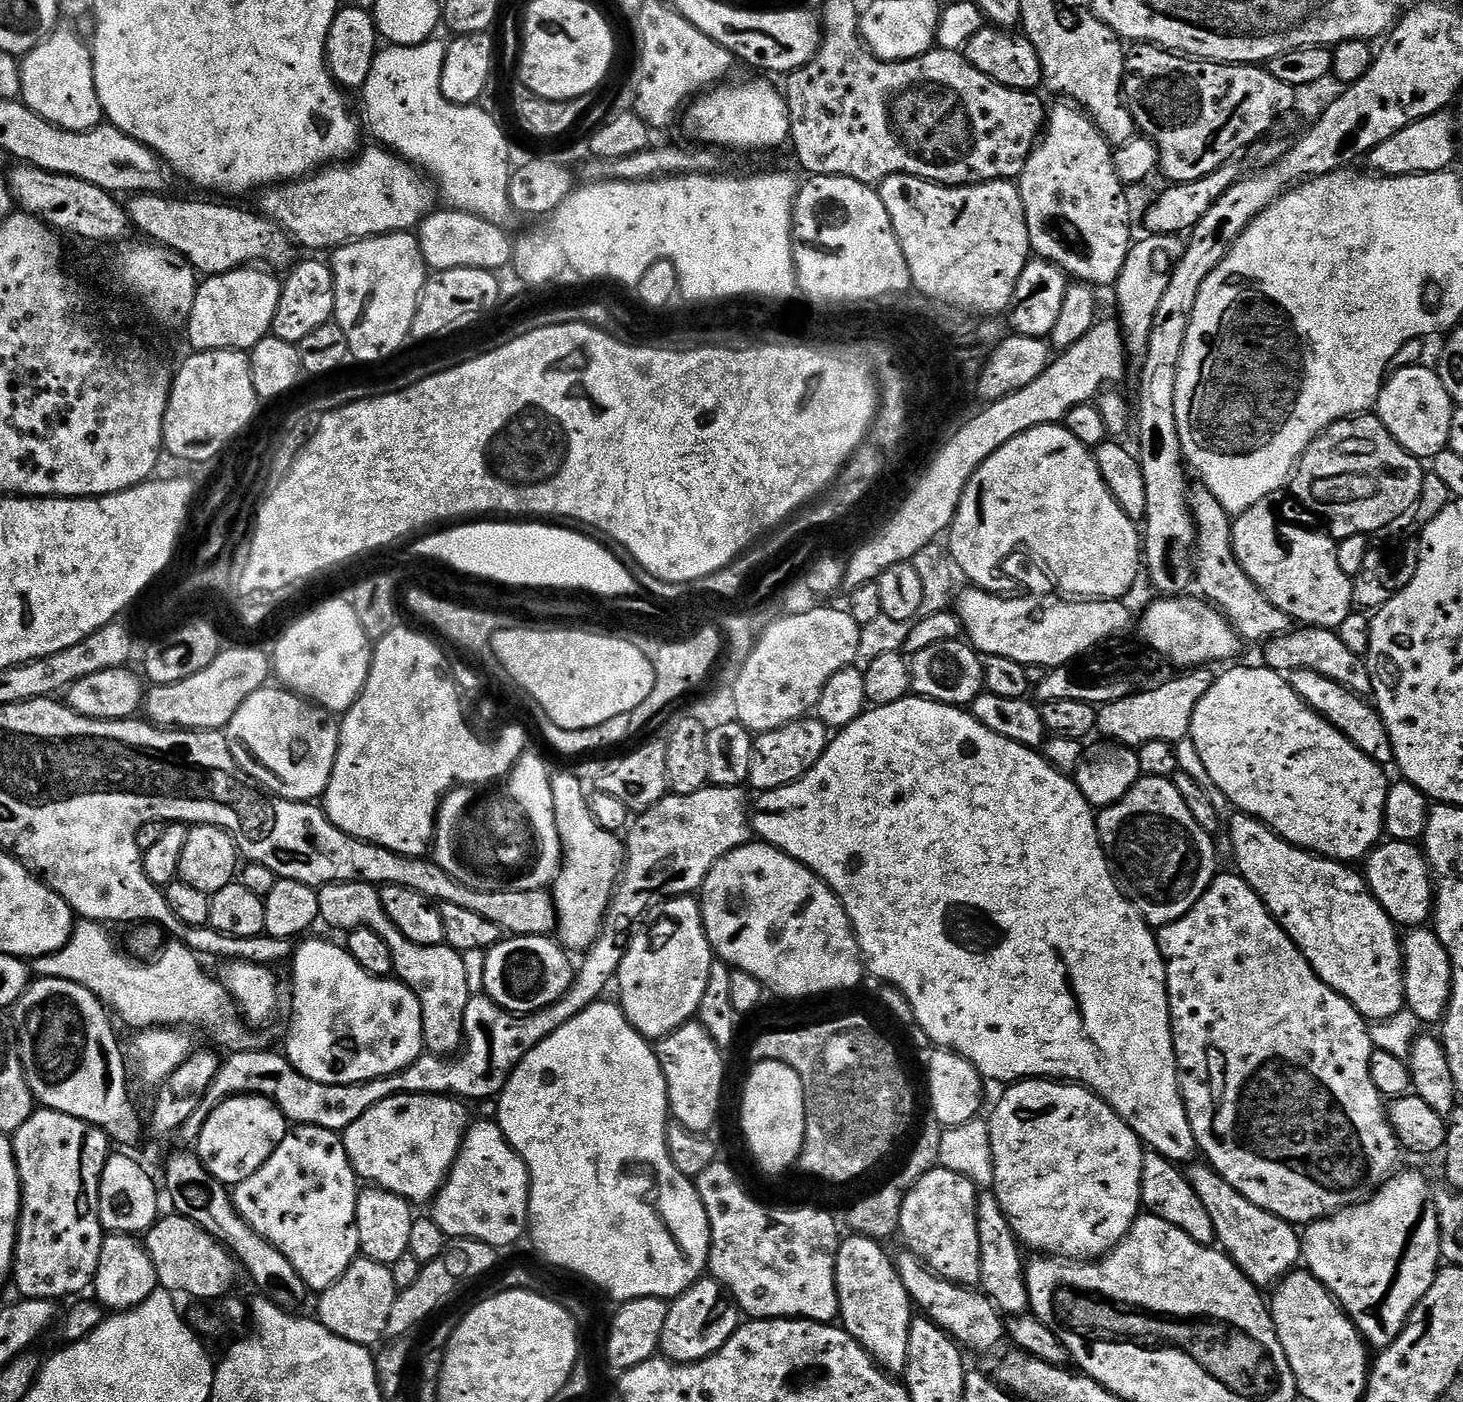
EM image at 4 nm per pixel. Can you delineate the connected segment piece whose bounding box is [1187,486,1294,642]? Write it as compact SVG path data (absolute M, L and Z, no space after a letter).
M1203 486L1187 493L1188 509L1196 527L1196 541L1198 545L1198 582L1204 587L1203 595L1219 611L1223 612L1232 629L1241 641L1260 640L1267 642L1273 636L1280 636L1283 632L1291 632L1294 627L1292 617L1287 616L1278 606L1274 606L1262 594L1262 590L1242 570L1238 558L1232 549L1232 526L1230 513L1214 498L1214 494Z

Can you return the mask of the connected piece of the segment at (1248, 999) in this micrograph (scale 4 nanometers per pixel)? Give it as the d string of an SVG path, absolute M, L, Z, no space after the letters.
M1231 874L1232 876L1217 875L1212 884L1204 893L1198 903L1187 912L1182 919L1174 921L1173 924L1167 924L1165 928L1159 929L1158 943L1160 945L1160 955L1164 957L1166 965L1166 983L1168 985L1168 1014L1170 1017L1170 1031L1172 1033L1172 1041L1174 1042L1174 1050L1176 1051L1176 1066L1180 1074L1180 1091L1184 1097L1184 1104L1188 1107L1188 1117L1192 1123L1194 1130L1194 1138L1196 1139L1197 1149L1204 1152L1203 1159L1215 1168L1216 1173L1222 1178L1226 1178L1226 1182L1230 1182L1230 1186L1234 1186L1234 1190L1238 1190L1238 1194L1242 1194L1250 1202L1254 1202L1254 1206L1258 1206L1262 1210L1266 1210L1270 1214L1274 1214L1278 1218L1282 1218L1288 1224L1293 1226L1307 1226L1314 1220L1322 1220L1325 1216L1332 1215L1342 1208L1348 1208L1352 1204L1358 1204L1361 1200L1368 1199L1389 1176L1397 1171L1396 1163L1400 1160L1402 1149L1399 1140L1396 1138L1396 1131L1393 1130L1388 1122L1388 1113L1386 1111L1386 1100L1381 1095L1379 1089L1376 1088L1372 1078L1372 1065L1374 1061L1374 1045L1371 1040L1370 1024L1365 1020L1364 1015L1355 1008L1352 1003L1342 994L1338 994L1329 984L1322 982L1318 978L1318 974L1310 966L1310 962L1298 950L1298 946L1284 931L1284 927L1280 925L1273 916L1268 912L1268 907L1260 901L1260 896L1252 887L1239 876L1239 874Z

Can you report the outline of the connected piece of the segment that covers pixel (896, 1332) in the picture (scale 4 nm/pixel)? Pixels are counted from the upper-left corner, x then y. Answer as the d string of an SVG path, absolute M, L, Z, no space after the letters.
M859 1234L849 1237L849 1240L848 1237L841 1239L836 1249L836 1293L840 1299L842 1327L885 1372L903 1373L908 1365L908 1327L914 1319L908 1284L900 1281L881 1241Z

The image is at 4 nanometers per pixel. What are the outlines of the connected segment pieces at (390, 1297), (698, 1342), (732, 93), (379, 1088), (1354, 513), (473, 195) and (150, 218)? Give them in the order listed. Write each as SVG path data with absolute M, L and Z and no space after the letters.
M357 1258L348 1267L346 1274L342 1274L342 1278L338 1278L338 1282L334 1282L326 1291L319 1293L320 1305L317 1306L315 1315L318 1317L320 1324L326 1326L326 1330L330 1330L334 1335L346 1342L354 1342L365 1346L373 1346L372 1344L376 1343L376 1345L379 1345L385 1339L385 1337L383 1338L384 1331L390 1328L394 1302L398 1295L396 1276L392 1272L395 1271L387 1264Z
M701 1278L669 1303L666 1326L660 1335L659 1355L674 1364L692 1364L720 1351L742 1323L741 1313L723 1284Z
M744 80L741 84L728 84L729 82L720 82L715 86L703 91L699 96L695 97L683 109L682 112L682 121L684 120L684 132L689 136L691 143L696 146L711 146L717 150L725 150L724 148L741 148L744 152L760 152L763 148L776 148L779 144L787 145L790 140L790 133L792 130L792 123L790 122L790 118L788 117L788 101L785 99L783 95L780 96L775 92L774 89L771 88L770 85L767 84L764 80Z
M487 994L479 995L473 995L463 1005L463 1048L455 1057L456 1064L421 1058L407 1064L402 1071L382 1078L357 1084L323 1084L303 1076L292 1067L288 1057L279 1051L236 1050L231 1053L233 1056L229 1060L225 1059L221 1063L214 1081L215 1087L220 1087L225 1097L265 1096L293 1125L318 1126L338 1133L343 1133L344 1129L362 1118L362 1114L366 1114L370 1106L398 1094L453 1096L464 1102L484 1100L487 1096L495 1097L504 1087L504 1081L508 1079L512 1069L528 1053L528 1049L537 1040L543 1040L552 1031L554 1024L553 1021L544 1020L543 1011L527 1014L508 1012L496 1005Z
M1356 414L1351 418L1337 419L1335 424L1324 429L1304 451L1290 480L1290 489L1313 512L1321 516L1328 525L1326 531L1339 542L1351 536L1373 534L1379 528L1395 522L1399 516L1413 511L1422 494L1426 475L1421 457L1411 456L1386 430L1380 417L1375 414Z
M429 38L423 42L417 42L414 44L406 44L403 46L388 46L384 49L377 51L376 56L372 59L372 69L370 74L366 78L364 87L362 89L362 95L364 95L364 112L368 115L369 124L366 124L366 128L373 132L377 136L379 143L388 151L396 153L397 156L408 161L409 164L415 166L421 173L430 175L436 179L436 184L440 187L440 192L444 195L445 205L451 206L458 212L469 212L475 216L480 216L483 220L489 220L495 224L503 225L504 219L507 216L513 215L512 203L508 197L508 181L510 179L510 167L508 168L508 140L504 137L504 132L500 129L500 124L487 112L484 108L476 108L475 103L463 102L464 104L455 104L452 100L447 100L444 97L445 89L442 87L442 77L446 72L446 60L444 64L444 44L437 38Z
M136 194L129 200L132 201L127 202L126 209L131 227L145 232L149 241L183 256L205 277L220 276L264 259L280 264L292 256L293 241L271 220L255 211L243 212L208 200L171 200L168 194Z

